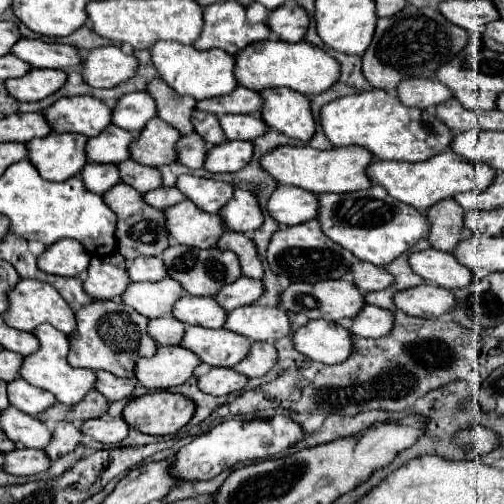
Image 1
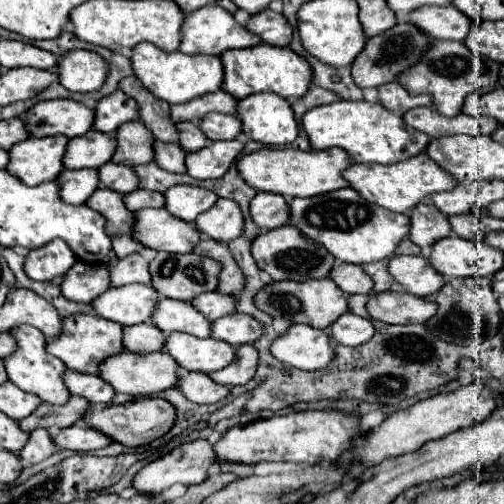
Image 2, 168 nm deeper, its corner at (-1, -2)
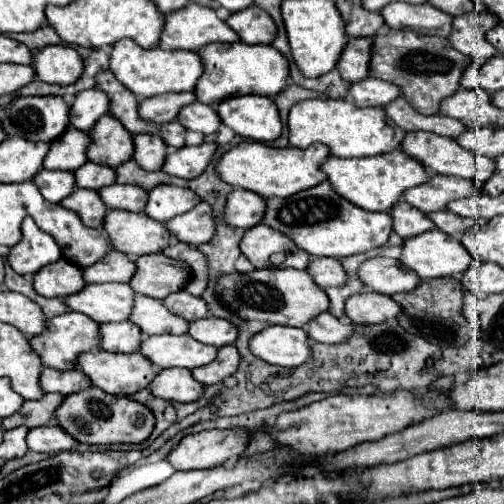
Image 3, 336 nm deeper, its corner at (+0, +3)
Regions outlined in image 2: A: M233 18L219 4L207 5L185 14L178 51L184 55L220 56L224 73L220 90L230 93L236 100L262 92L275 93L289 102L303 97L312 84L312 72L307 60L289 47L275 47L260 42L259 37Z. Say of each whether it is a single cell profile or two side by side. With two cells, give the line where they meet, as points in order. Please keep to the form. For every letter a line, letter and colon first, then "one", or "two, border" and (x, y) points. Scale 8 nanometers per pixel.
A: two, border (259, 41), (252, 46), (225, 50), (220, 56)

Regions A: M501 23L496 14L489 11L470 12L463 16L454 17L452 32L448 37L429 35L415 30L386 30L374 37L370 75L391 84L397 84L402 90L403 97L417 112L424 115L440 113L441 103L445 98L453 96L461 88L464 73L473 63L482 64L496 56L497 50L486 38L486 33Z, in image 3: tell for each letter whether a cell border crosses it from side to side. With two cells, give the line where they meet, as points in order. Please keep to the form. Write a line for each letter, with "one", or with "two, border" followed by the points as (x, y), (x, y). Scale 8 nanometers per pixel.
A: two, border (447, 37), (454, 47), (465, 53), (473, 62)

